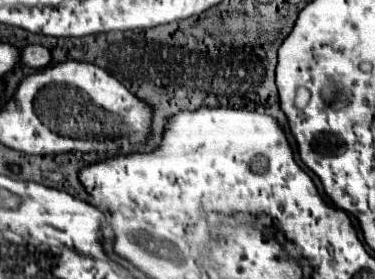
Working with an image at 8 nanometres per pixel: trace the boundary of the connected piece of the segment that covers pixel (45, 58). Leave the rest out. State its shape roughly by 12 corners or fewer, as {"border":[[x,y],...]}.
{"border":[[43,45],[21,49],[21,63],[43,69],[51,63],[51,51]]}

